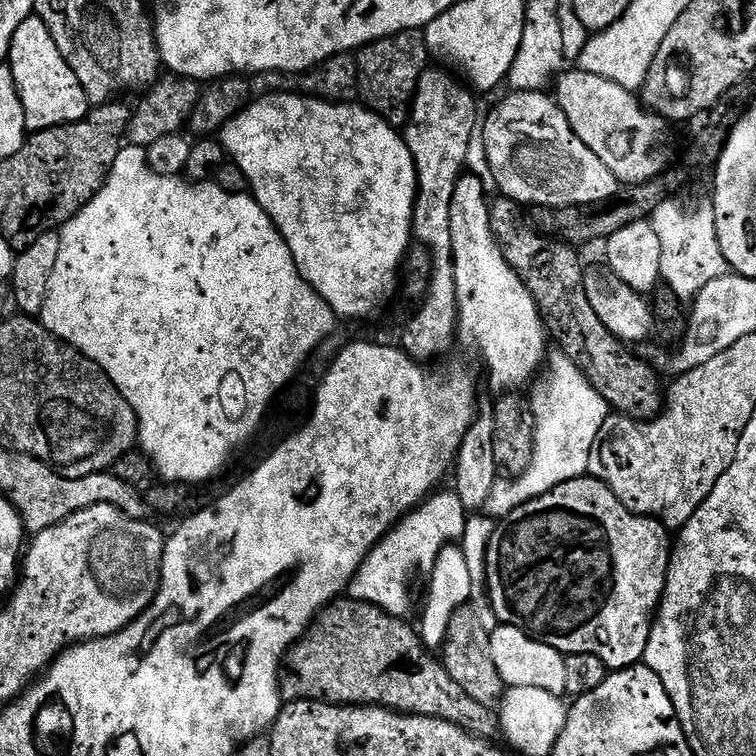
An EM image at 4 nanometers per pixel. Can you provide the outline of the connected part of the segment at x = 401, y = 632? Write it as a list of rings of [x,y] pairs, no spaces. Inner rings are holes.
[[[333,600],[309,626],[307,634],[288,651],[286,668],[292,671],[292,676],[284,674],[280,677],[281,701],[293,704],[299,700],[317,700],[323,704],[389,708],[391,712],[445,720],[480,740],[495,741],[495,736],[501,735],[497,713],[487,704],[474,702],[474,698],[470,698],[470,694],[450,678],[443,663],[437,657],[435,660],[432,657],[435,655],[424,647],[419,631],[413,625],[411,628],[408,622],[398,616],[389,616],[371,604],[363,604],[361,600]]]

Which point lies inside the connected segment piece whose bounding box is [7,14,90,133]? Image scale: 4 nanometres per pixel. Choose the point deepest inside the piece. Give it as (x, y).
(51, 95)

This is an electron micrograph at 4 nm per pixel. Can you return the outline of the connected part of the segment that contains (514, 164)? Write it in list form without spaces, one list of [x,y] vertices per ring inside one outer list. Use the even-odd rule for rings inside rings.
[[[512,92],[508,94],[501,104],[496,104],[492,108],[492,113],[488,117],[483,117],[482,132],[484,128],[484,156],[488,159],[488,168],[492,171],[492,176],[496,179],[496,184],[501,188],[503,195],[509,200],[515,200],[521,206],[539,206],[542,208],[575,208],[577,206],[591,206],[594,204],[602,204],[605,200],[609,200],[615,196],[618,191],[618,182],[614,178],[614,174],[610,174],[610,170],[606,170],[606,165],[602,163],[602,158],[598,158],[598,154],[594,154],[594,150],[590,150],[590,146],[586,146],[586,142],[582,142],[582,138],[578,138],[578,134],[574,134],[574,130],[570,126],[570,122],[566,122],[566,116],[562,114],[562,110],[556,105],[555,99],[551,95],[539,92]]]

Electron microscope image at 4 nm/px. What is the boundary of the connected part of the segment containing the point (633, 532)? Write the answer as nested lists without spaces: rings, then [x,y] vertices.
[[[585,474],[576,480],[566,481],[558,485],[552,492],[534,497],[522,506],[518,506],[507,517],[497,523],[492,537],[488,540],[488,553],[484,556],[484,572],[488,575],[488,600],[492,603],[492,612],[500,624],[509,624],[521,628],[540,640],[546,646],[554,646],[554,650],[573,656],[574,654],[594,654],[594,658],[602,658],[602,662],[610,670],[630,668],[644,659],[646,642],[650,638],[652,622],[657,608],[664,595],[666,578],[668,577],[668,561],[670,544],[664,541],[666,529],[651,516],[638,516],[631,512],[600,480],[593,480]]]

